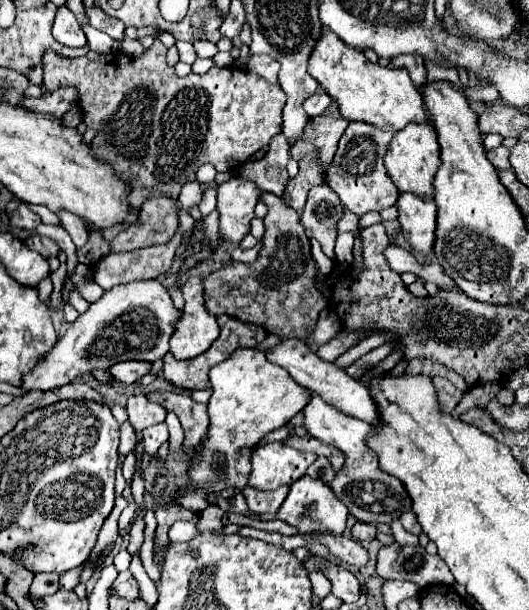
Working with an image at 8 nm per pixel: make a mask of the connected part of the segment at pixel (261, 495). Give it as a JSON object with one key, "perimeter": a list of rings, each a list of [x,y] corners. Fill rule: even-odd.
{"perimeter":[[[289,485],[285,487],[279,487],[277,491],[257,491],[253,487],[245,487],[243,489],[243,495],[247,499],[247,505],[251,511],[255,513],[277,513],[281,503],[285,501],[289,493]]]}

